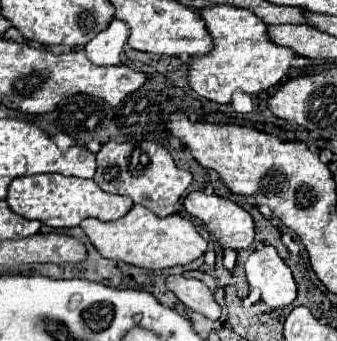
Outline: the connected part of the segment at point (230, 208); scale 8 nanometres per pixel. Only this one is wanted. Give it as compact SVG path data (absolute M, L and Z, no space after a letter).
M192 191L184 199L184 209L200 219L222 247L240 251L248 249L254 241L252 215L230 199Z

